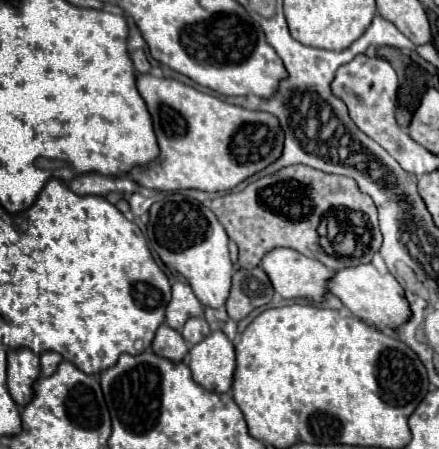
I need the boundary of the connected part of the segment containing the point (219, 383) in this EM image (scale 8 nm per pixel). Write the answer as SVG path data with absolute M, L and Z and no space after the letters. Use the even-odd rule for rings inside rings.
M211 332L189 350L193 380L213 392L229 392L235 374L233 342L221 332Z

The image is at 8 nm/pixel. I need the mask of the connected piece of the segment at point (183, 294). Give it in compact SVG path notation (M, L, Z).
M175 282L171 302L167 304L167 310L165 310L165 322L171 328L181 330L187 318L191 316L203 316L203 306L197 300L197 296L193 296L193 290L189 288L189 284Z

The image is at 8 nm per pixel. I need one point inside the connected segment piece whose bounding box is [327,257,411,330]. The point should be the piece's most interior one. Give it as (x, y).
(371, 293)

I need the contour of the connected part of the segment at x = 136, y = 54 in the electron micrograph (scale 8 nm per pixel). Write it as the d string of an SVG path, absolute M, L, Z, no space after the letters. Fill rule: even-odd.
M133 50L133 52L129 52L129 56L131 56L131 62L133 62L133 66L135 66L137 72L141 72L141 74L149 72L151 66L149 66L149 60L147 60L147 56L145 56L143 50Z

